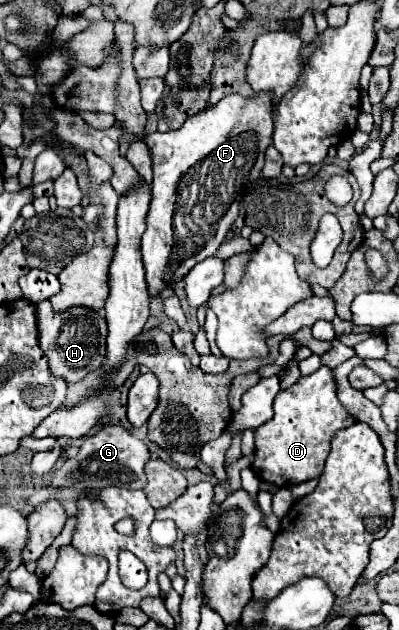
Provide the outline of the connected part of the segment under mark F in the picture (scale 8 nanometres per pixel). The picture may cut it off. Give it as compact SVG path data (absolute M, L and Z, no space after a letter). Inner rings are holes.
M228 94L212 108L194 114L184 122L180 130L170 130L166 134L154 132L140 136L146 142L152 154L152 202L146 216L146 232L142 236L142 260L146 270L146 284L150 296L160 296L164 288L172 288L180 278L184 278L192 266L200 260L212 256L218 246L224 242L234 220L238 218L240 192L244 180L248 180L252 166L264 164L264 152L272 144L272 94L256 94L244 98L242 94ZM184 218L184 224L178 226L176 220Z

